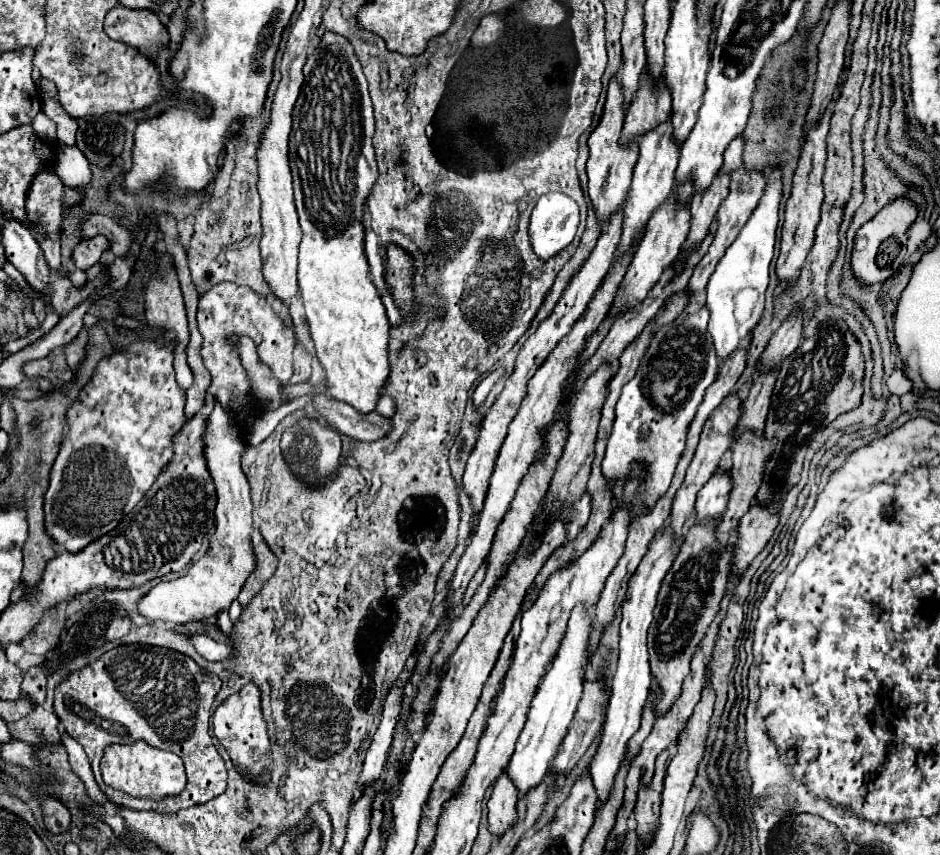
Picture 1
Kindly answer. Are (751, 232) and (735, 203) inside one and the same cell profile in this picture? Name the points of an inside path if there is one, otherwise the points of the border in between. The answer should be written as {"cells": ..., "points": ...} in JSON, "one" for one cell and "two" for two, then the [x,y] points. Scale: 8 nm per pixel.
{"cells":"two","points":[[729,248],[739,235],[741,228],[747,223],[748,217],[753,213],[760,197],[763,196]]}

